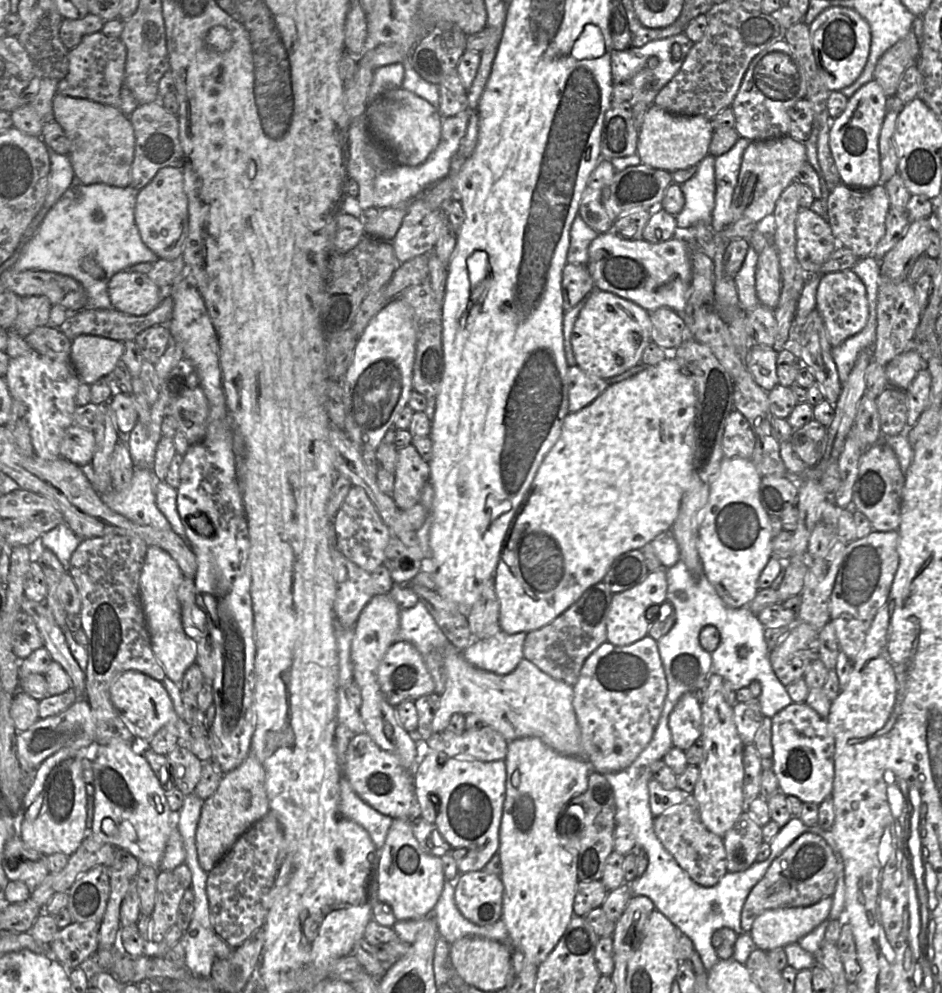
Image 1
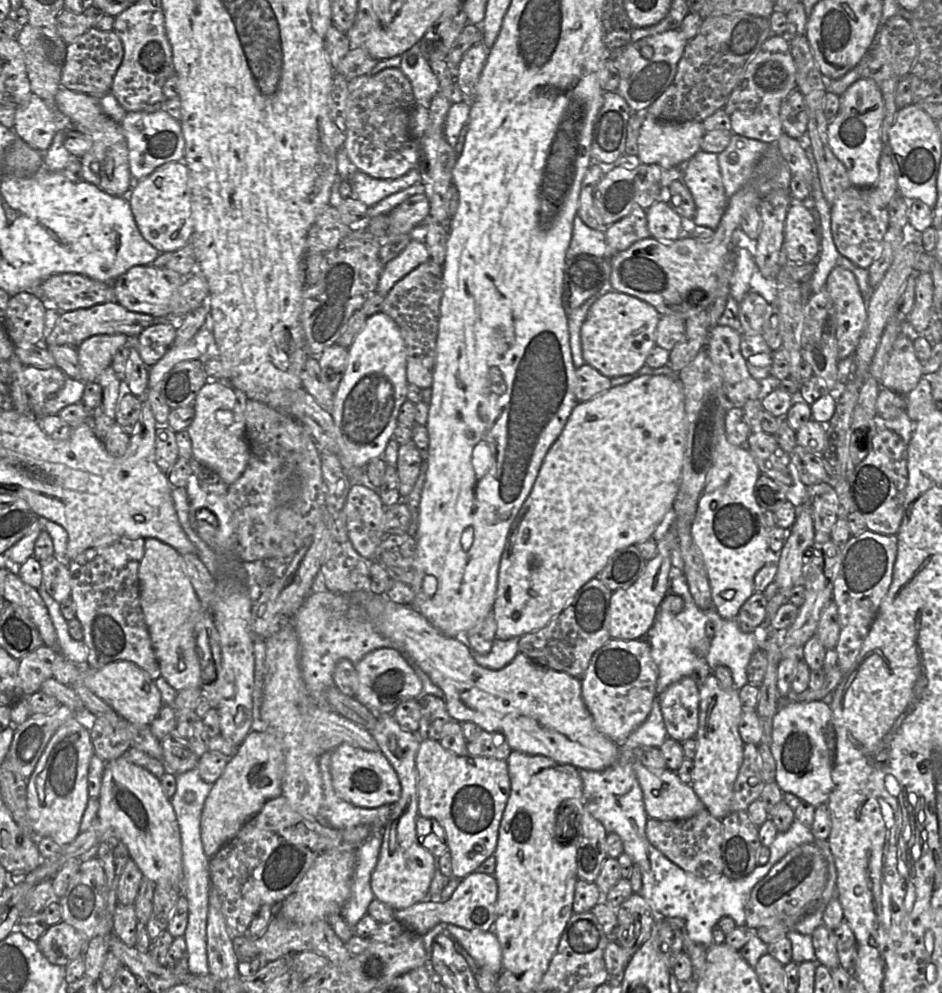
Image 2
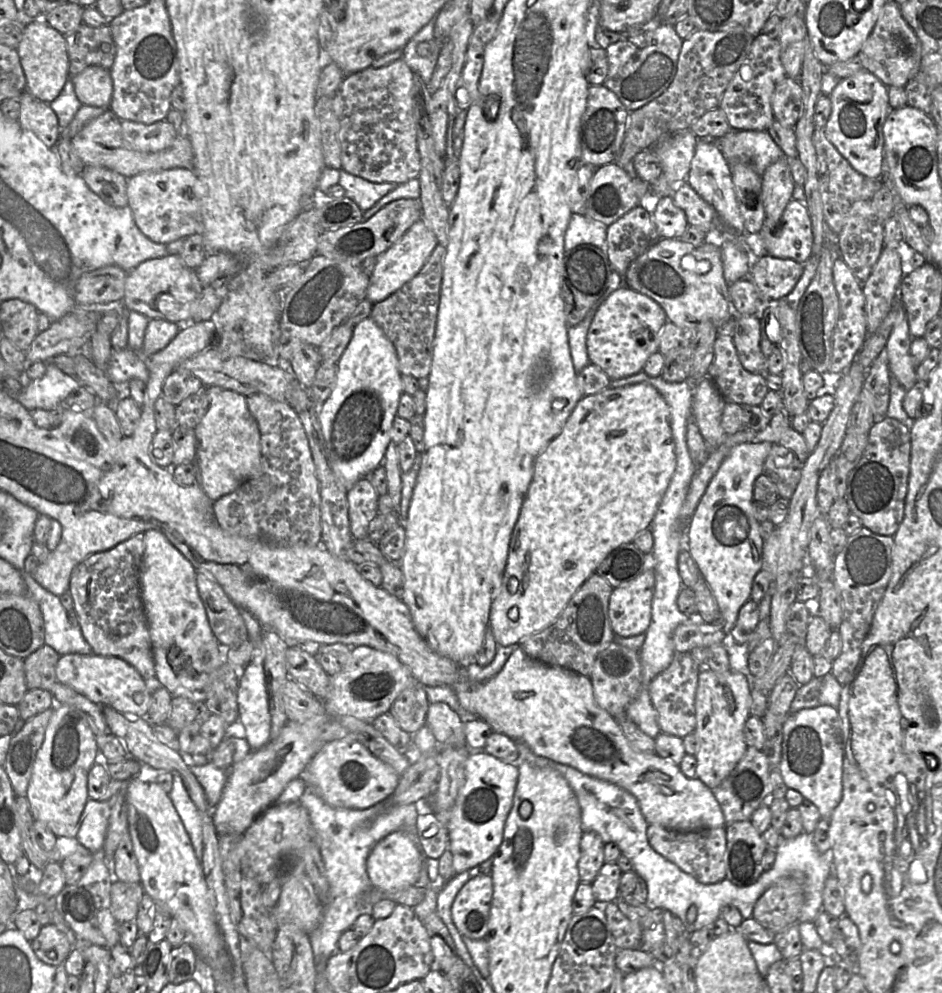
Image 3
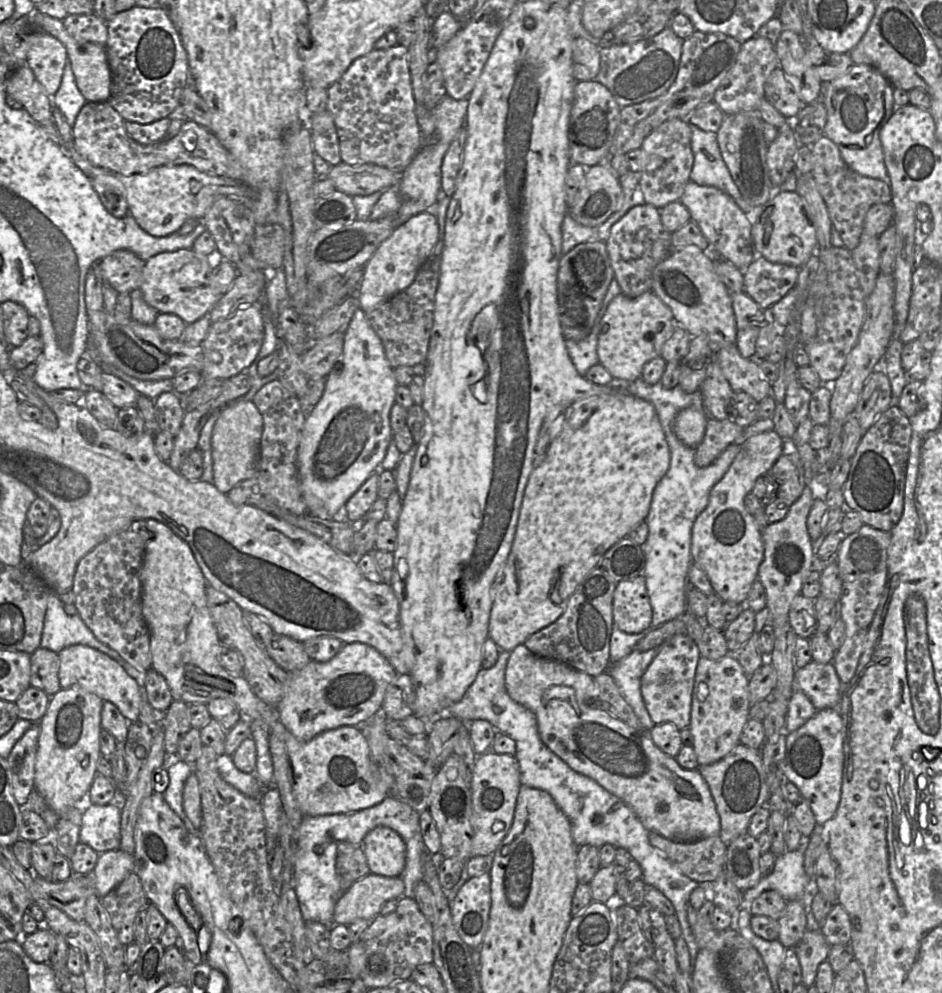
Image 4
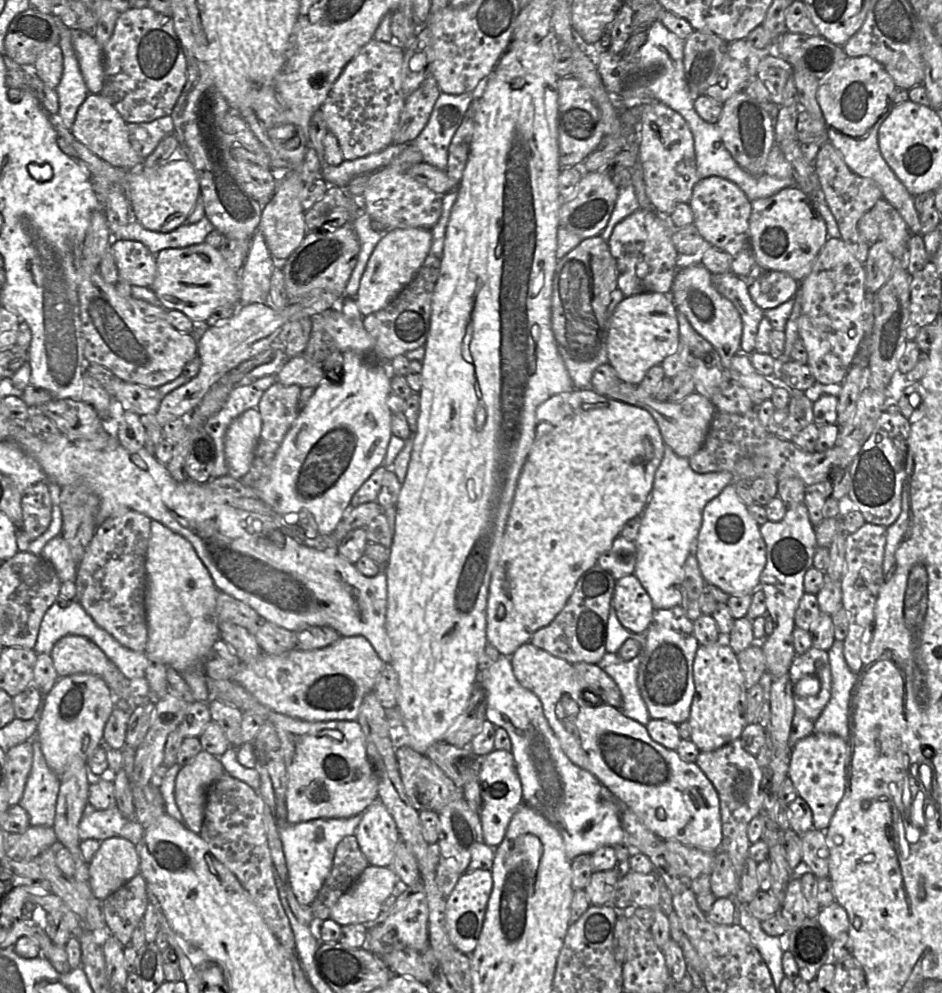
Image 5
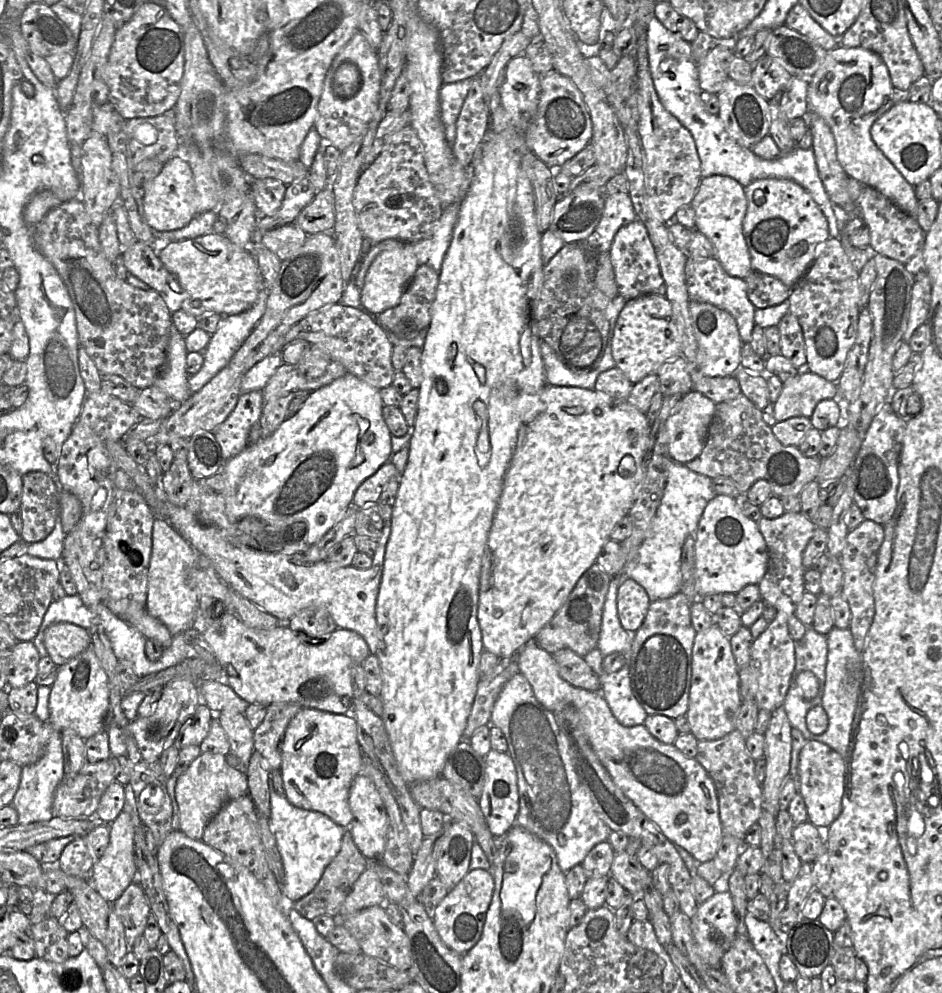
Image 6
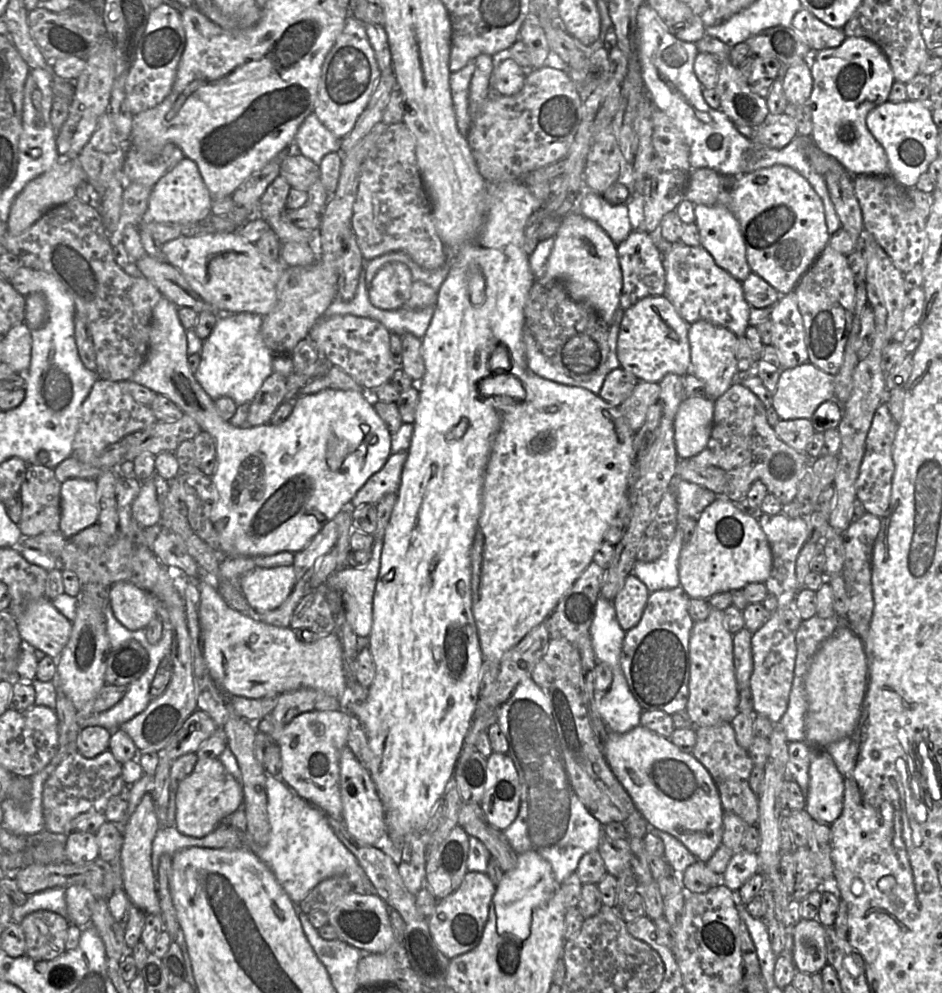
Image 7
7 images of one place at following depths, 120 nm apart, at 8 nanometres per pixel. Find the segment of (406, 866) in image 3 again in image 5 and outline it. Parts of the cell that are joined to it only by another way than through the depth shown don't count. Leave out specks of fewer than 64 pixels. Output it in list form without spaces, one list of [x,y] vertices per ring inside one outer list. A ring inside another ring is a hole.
[[[379,799],[362,813],[355,837],[369,865],[391,866],[400,833],[394,819]]]

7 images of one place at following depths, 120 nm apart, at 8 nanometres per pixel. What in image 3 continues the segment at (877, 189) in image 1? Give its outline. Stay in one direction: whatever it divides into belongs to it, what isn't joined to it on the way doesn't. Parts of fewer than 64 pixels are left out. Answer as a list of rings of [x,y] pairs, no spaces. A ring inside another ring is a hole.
[[[862,200],[851,206],[846,222],[838,234],[842,258],[860,285],[867,282],[884,248],[884,223],[874,212],[871,200]]]

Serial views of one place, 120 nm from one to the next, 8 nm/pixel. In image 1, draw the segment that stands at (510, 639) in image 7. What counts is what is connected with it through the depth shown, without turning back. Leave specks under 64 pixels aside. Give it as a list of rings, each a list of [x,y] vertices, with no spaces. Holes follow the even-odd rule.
[[[668,357],[626,380],[608,386],[590,405],[566,416],[557,442],[545,456],[506,531],[494,573],[495,592],[499,600],[499,626],[502,631],[507,634],[528,633],[546,626],[574,604],[588,588],[601,582],[618,556],[630,550],[642,549],[659,534],[671,530],[690,481],[696,400],[694,382],[683,373],[677,360]]]

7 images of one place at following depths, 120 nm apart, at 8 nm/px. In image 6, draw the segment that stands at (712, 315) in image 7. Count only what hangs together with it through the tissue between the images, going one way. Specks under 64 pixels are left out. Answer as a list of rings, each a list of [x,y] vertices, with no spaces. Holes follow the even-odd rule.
[[[689,257],[686,267],[686,286],[690,300],[711,303],[733,316],[737,323],[739,335],[743,343],[749,343],[754,328],[756,307],[747,296],[745,279],[729,275],[716,258],[695,260]]]

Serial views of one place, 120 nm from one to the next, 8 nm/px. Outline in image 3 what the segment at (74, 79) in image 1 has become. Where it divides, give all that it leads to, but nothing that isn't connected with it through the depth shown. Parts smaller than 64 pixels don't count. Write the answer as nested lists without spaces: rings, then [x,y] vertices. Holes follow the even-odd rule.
[[[82,23],[64,36],[69,55],[69,78],[72,79],[89,66],[111,69],[116,46],[109,25],[92,27]]]

